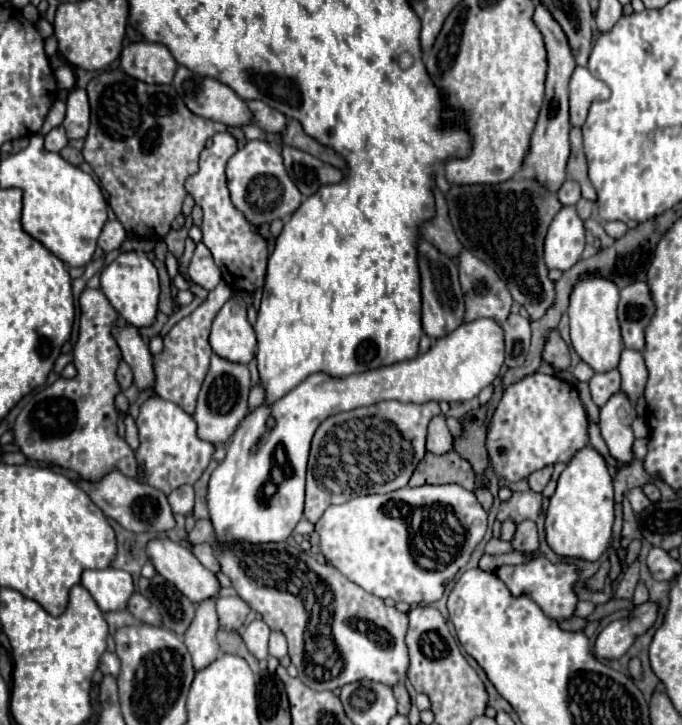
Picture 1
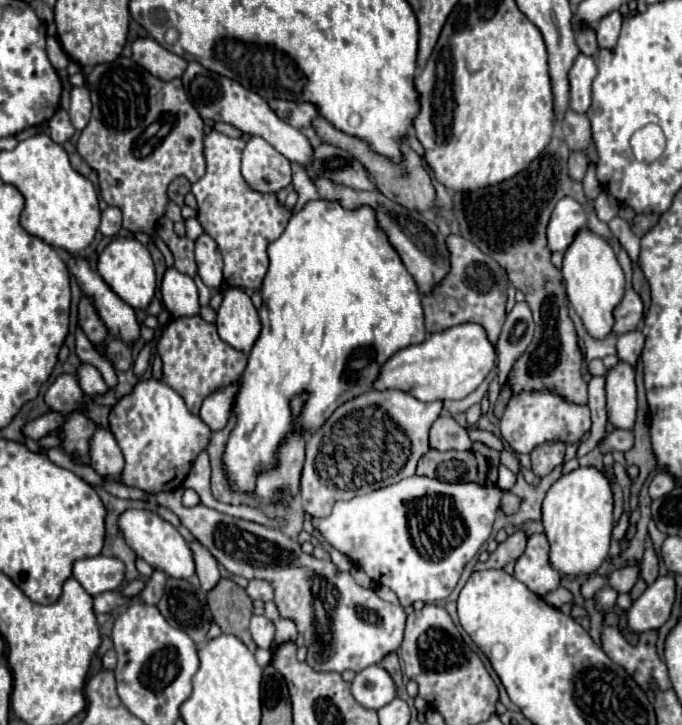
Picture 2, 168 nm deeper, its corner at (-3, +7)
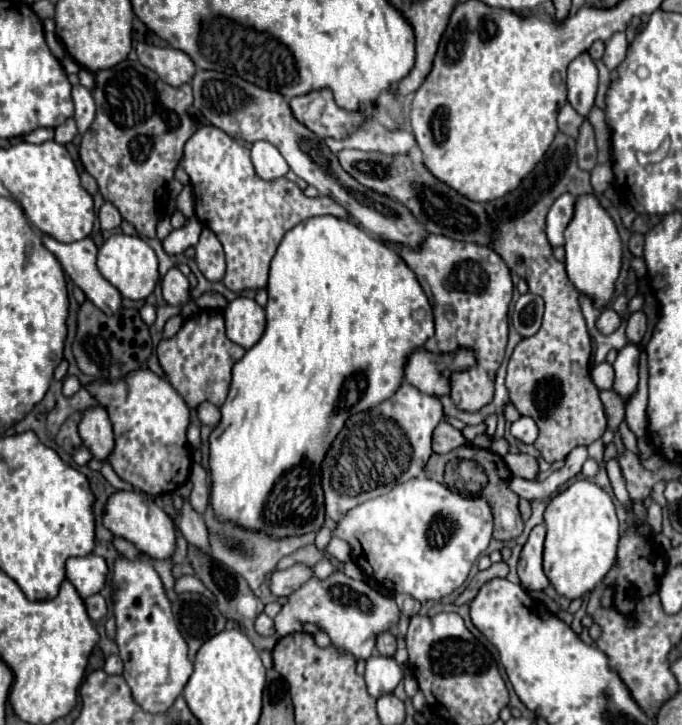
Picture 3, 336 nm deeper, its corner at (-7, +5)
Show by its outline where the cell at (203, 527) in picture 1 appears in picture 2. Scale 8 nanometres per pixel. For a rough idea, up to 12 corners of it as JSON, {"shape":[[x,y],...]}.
{"shape":[[45,454],[122,499],[169,507],[229,573],[265,579],[317,671],[401,645],[401,605],[273,527],[181,489],[151,495]]}

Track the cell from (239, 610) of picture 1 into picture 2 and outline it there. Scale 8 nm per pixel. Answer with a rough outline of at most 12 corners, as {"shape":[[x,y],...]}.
{"shape":[[253,579],[247,585],[251,599],[271,601],[273,587],[263,579]]}

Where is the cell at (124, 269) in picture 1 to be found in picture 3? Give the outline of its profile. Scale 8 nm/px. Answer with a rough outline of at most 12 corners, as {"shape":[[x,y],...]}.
{"shape":[[111,235],[99,273],[141,301],[159,281],[155,251],[141,237]]}

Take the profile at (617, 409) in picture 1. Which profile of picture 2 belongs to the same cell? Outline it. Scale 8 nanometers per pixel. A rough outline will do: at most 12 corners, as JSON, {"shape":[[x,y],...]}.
{"shape":[[619,361],[605,375],[607,415],[633,429],[635,371]]}

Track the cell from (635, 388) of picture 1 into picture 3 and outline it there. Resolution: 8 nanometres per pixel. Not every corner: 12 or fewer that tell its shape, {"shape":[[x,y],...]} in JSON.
{"shape":[[631,313],[627,339],[639,345],[647,329],[645,313]]}

